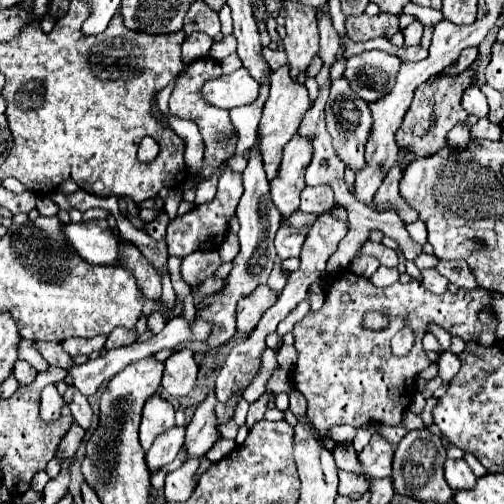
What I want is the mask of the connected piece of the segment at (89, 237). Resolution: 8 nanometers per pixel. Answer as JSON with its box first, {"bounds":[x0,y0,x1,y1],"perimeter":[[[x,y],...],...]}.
{"bounds":[63,220,121,266],"perimeter":[[[91,220],[81,224],[67,224],[63,232],[69,244],[91,264],[117,266],[119,264],[119,246],[121,238],[117,238],[107,220]]]}

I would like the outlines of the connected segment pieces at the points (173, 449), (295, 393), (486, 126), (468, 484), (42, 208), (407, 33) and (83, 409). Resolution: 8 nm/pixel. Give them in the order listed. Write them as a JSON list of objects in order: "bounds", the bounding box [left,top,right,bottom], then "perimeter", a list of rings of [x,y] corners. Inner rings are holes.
[{"bounds":[145,426,185,472],"perimeter":[[[173,426],[171,430],[163,432],[155,440],[155,444],[145,452],[149,472],[155,472],[155,470],[171,464],[171,460],[183,446],[183,436],[185,436],[185,426]]]},{"bounds":[289,389,307,419],"perimeter":[[[297,389],[291,390],[289,395],[289,409],[297,416],[298,419],[306,414],[307,402],[300,391]]]},{"bounds":[469,118,503,140],"perimeter":[[[481,118],[477,124],[469,126],[469,140],[499,140],[503,136],[503,128],[499,124],[491,124],[487,118]]]},{"bounds":[445,460,477,490],"perimeter":[[[447,460],[445,478],[453,490],[471,490],[475,488],[475,480],[477,480],[477,476],[471,472],[465,460]]]},{"bounds":[36,196,59,216],"perimeter":[[[48,196],[37,198],[36,208],[42,216],[54,216],[58,213],[59,207]]]},{"bounds":[402,20,424,47],"perimeter":[[[415,20],[413,23],[407,26],[402,32],[405,41],[404,47],[420,44],[423,31],[424,25],[418,20]]]},{"bounds":[63,386,93,430],"perimeter":[[[69,386],[67,392],[63,394],[63,398],[65,398],[65,404],[69,406],[75,422],[77,422],[83,430],[89,430],[89,428],[91,428],[93,412],[91,412],[91,406],[89,406],[87,398],[85,398],[75,386]]]}]

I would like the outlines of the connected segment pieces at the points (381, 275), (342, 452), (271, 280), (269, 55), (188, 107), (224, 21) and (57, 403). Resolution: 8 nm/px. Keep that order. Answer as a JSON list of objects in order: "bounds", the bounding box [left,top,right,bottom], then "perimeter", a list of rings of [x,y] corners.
[{"bounds":[369,266,399,286],"perimeter":[[[379,266],[379,270],[369,280],[375,286],[389,286],[389,284],[393,284],[393,282],[399,280],[399,272],[391,270],[391,268],[385,268],[385,266]]]},{"bounds":[335,442,359,472],"perimeter":[[[347,442],[347,444],[337,444],[335,452],[335,464],[339,470],[349,470],[349,472],[359,472],[359,460],[357,460],[357,452],[355,448]]]},{"bounds":[268,257,288,294],"perimeter":[[[277,257],[274,263],[273,270],[268,278],[268,286],[275,290],[278,294],[281,293],[285,284],[287,283],[288,276],[284,274],[282,267],[281,267],[282,260]]]},{"bounds":[263,48,287,70],"perimeter":[[[263,48],[263,58],[269,62],[271,70],[277,70],[279,66],[287,64],[287,55],[284,51],[271,50],[271,48]]]},{"bounds":[169,56,237,188],"perimeter":[[[205,56],[203,60],[195,60],[195,64],[187,66],[187,72],[183,72],[177,82],[175,82],[175,88],[173,88],[173,94],[169,98],[169,110],[171,114],[179,116],[179,118],[187,118],[191,122],[195,122],[205,138],[205,158],[203,158],[203,166],[199,168],[197,176],[191,176],[187,178],[187,182],[183,184],[183,188],[193,188],[195,184],[203,182],[203,180],[209,180],[213,174],[215,174],[215,168],[219,168],[219,164],[227,162],[229,158],[235,156],[235,146],[237,146],[237,134],[235,134],[235,126],[231,124],[231,118],[229,118],[229,112],[227,110],[219,110],[207,102],[203,102],[203,98],[199,96],[201,92],[201,86],[211,80],[211,78],[217,78],[221,76],[221,66],[215,58],[211,56]]]},{"bounds":[219,4,233,36],"perimeter":[[[225,4],[219,12],[219,20],[221,22],[221,32],[224,36],[232,34],[233,31],[233,20],[231,17],[231,10]]]},{"bounds":[41,384,63,420],"perimeter":[[[53,384],[45,386],[41,392],[41,418],[43,420],[57,420],[63,408],[63,398]]]}]

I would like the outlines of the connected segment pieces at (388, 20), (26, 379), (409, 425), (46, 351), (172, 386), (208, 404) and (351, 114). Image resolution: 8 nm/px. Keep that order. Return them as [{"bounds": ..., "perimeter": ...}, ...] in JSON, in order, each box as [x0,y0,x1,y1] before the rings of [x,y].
[{"bounds":[345,14,399,42],"perimeter":[[[377,14],[377,16],[349,16],[345,20],[345,30],[351,40],[365,42],[377,36],[391,38],[395,32],[399,32],[399,18],[391,14]]]},{"bounds":[13,360,37,386],"perimeter":[[[17,360],[17,362],[15,362],[15,370],[13,370],[13,374],[15,374],[17,382],[25,386],[25,384],[31,384],[31,382],[35,380],[37,370],[35,370],[29,362],[25,362],[25,360]]]},{"bounds":[401,408,424,431],"perimeter":[[[409,408],[405,410],[403,414],[403,420],[401,423],[407,428],[409,431],[414,429],[422,429],[424,428],[424,423],[421,417],[413,414]]]},{"bounds":[35,342,73,370],"perimeter":[[[35,342],[37,350],[41,352],[41,356],[51,364],[51,366],[59,366],[69,370],[73,362],[73,358],[63,350],[63,346],[59,342]]]},{"bounds":[163,348,197,396],"perimeter":[[[181,348],[173,356],[165,360],[165,372],[163,372],[163,390],[171,396],[185,396],[193,390],[197,380],[197,362],[195,352],[189,348]]]},{"bounds":[185,392,217,458],"perimeter":[[[211,392],[195,410],[193,418],[187,424],[185,450],[189,458],[205,456],[205,452],[217,440],[217,420],[215,420],[215,392]]]},{"bounds":[325,76,371,172],"perimeter":[[[345,76],[337,78],[331,86],[331,94],[325,104],[325,120],[327,120],[327,130],[333,138],[333,146],[339,158],[345,162],[345,166],[353,168],[355,172],[363,168],[365,164],[363,150],[365,150],[365,142],[371,132],[371,114],[369,114],[367,102],[361,96],[355,96],[355,92],[351,92],[351,86],[347,84]]]}]

